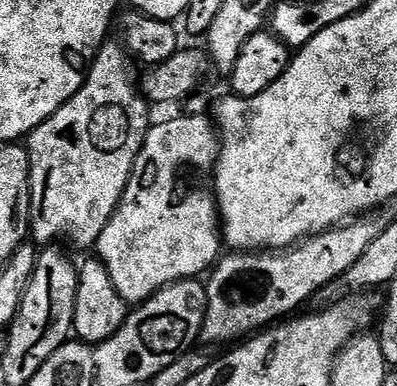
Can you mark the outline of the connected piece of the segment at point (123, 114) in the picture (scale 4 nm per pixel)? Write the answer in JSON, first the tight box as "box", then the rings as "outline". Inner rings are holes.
{"box":[28,40,151,247],"outline":[[[113,40],[106,41],[101,51],[95,56],[95,60],[89,65],[89,72],[85,75],[85,82],[79,88],[79,92],[75,92],[75,96],[71,96],[71,100],[67,100],[67,104],[63,104],[63,108],[59,108],[59,112],[55,112],[47,120],[43,120],[43,124],[39,124],[39,128],[35,128],[33,133],[28,135],[29,187],[33,189],[31,192],[31,238],[34,243],[53,244],[61,240],[57,238],[66,238],[73,246],[96,247],[103,228],[107,228],[111,216],[117,211],[117,206],[121,203],[122,196],[125,195],[133,165],[143,148],[145,137],[149,135],[151,125],[151,119],[149,119],[150,103],[145,101],[145,96],[141,93],[135,78],[129,75],[133,70],[133,66],[135,67],[134,59],[124,45],[117,43],[116,46]]]}

